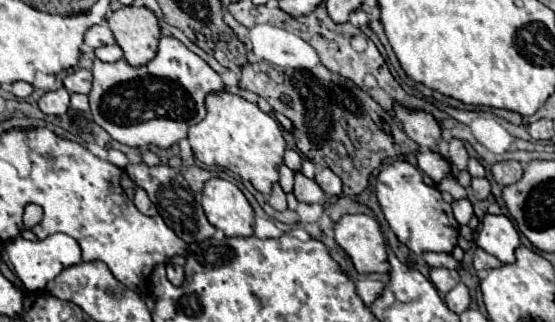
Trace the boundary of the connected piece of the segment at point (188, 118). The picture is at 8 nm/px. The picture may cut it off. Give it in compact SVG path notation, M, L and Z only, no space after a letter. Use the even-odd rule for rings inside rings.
M163 36L159 42L159 52L157 56L139 68L129 66L125 60L107 64L95 58L93 64L93 90L89 94L91 100L91 114L93 120L109 132L109 136L121 144L127 146L157 146L161 150L171 148L179 140L187 136L189 126L201 122L205 118L205 98L207 94L217 94L223 92L225 84L221 76L209 68L205 60L201 60L197 54L187 50L179 40L173 36Z

